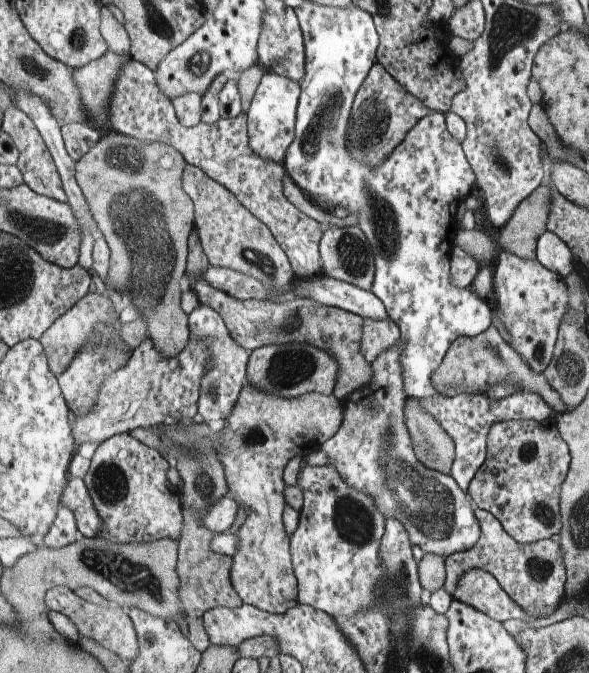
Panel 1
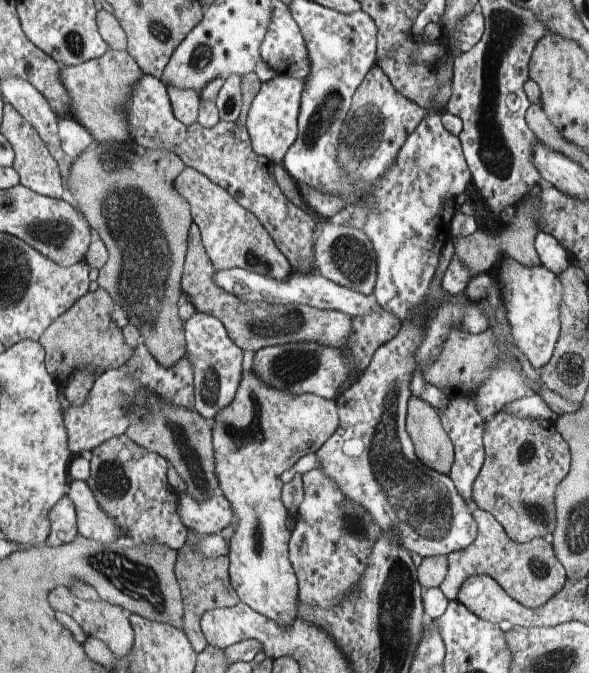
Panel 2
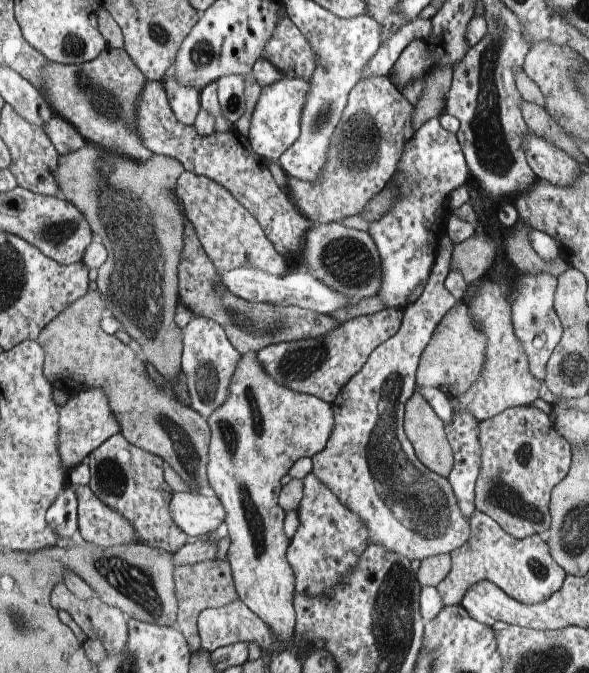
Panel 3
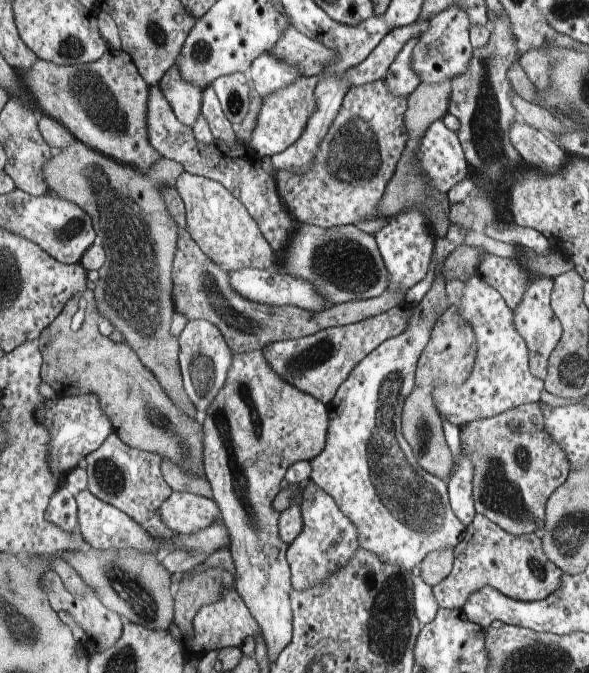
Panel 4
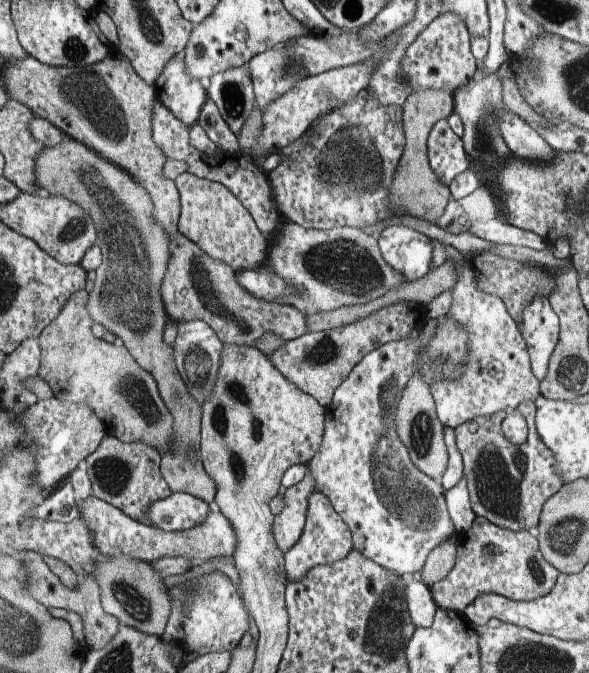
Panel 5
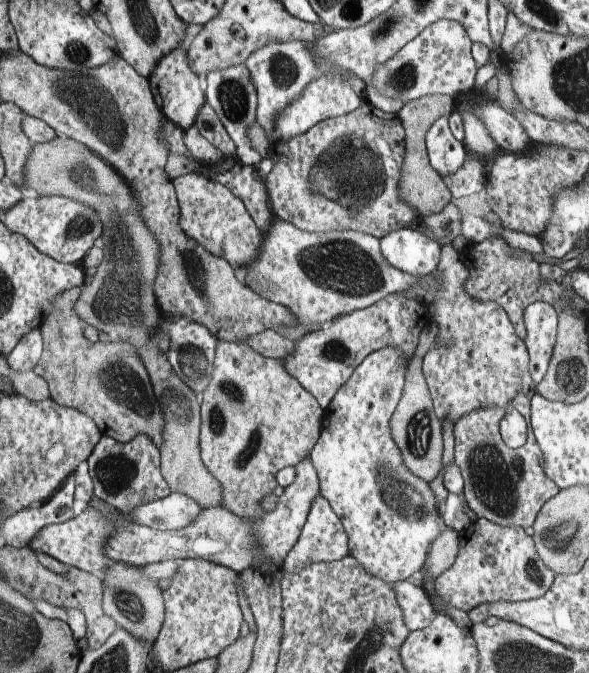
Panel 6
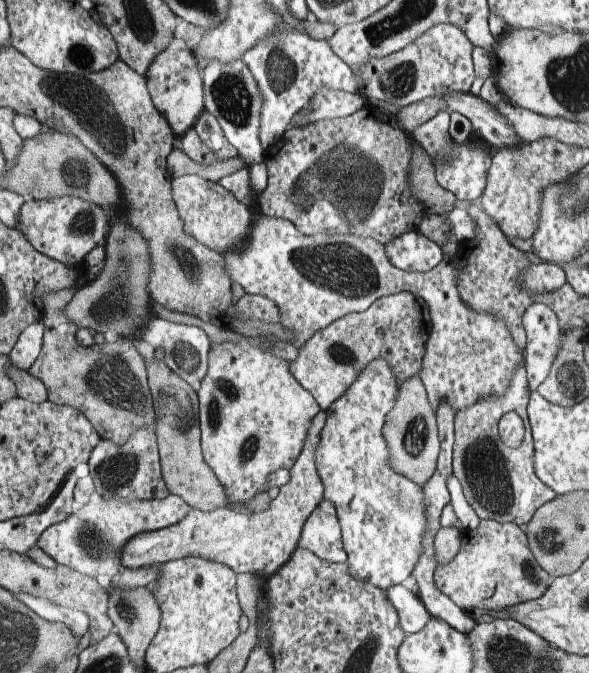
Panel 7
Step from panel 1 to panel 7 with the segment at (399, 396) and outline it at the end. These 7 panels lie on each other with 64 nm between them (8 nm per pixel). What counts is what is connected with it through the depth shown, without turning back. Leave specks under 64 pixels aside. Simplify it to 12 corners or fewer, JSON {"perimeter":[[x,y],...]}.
{"perimeter":[[376,358],[316,448],[350,573],[386,591],[420,562],[424,488],[393,470],[400,388]]}

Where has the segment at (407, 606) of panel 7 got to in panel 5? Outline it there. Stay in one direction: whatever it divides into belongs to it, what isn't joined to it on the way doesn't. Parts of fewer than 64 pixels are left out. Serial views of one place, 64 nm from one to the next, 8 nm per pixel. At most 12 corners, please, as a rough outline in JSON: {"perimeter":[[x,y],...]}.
{"perimeter":[[409,579],[409,610],[419,627],[434,623],[438,609],[428,584]]}

